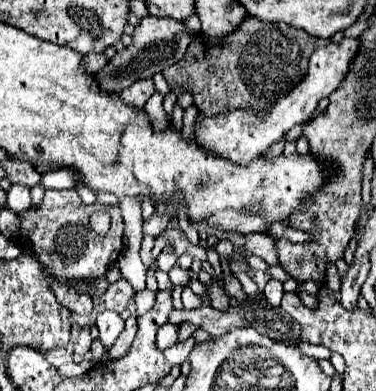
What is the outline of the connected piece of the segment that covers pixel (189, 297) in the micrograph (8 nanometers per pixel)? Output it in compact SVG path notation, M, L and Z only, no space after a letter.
M186 288L186 290L182 290L182 304L184 304L184 308L192 310L192 308L202 306L202 300L200 300L200 296L196 296L190 288Z

